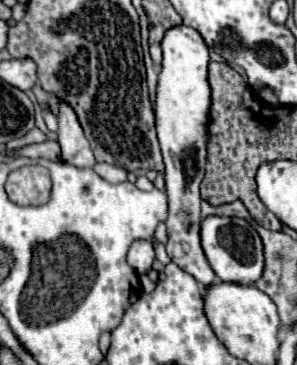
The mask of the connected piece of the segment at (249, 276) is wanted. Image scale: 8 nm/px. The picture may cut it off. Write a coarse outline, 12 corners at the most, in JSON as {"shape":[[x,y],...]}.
{"shape":[[238,217],[202,219],[202,249],[220,281],[254,283],[262,241]]}

